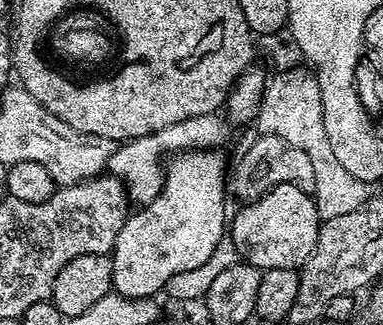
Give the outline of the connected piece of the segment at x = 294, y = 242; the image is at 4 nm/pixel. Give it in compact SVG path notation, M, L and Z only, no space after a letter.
M280 184L257 200L242 203L227 232L232 237L238 257L256 268L300 269L315 250L323 221L312 195L290 184Z

